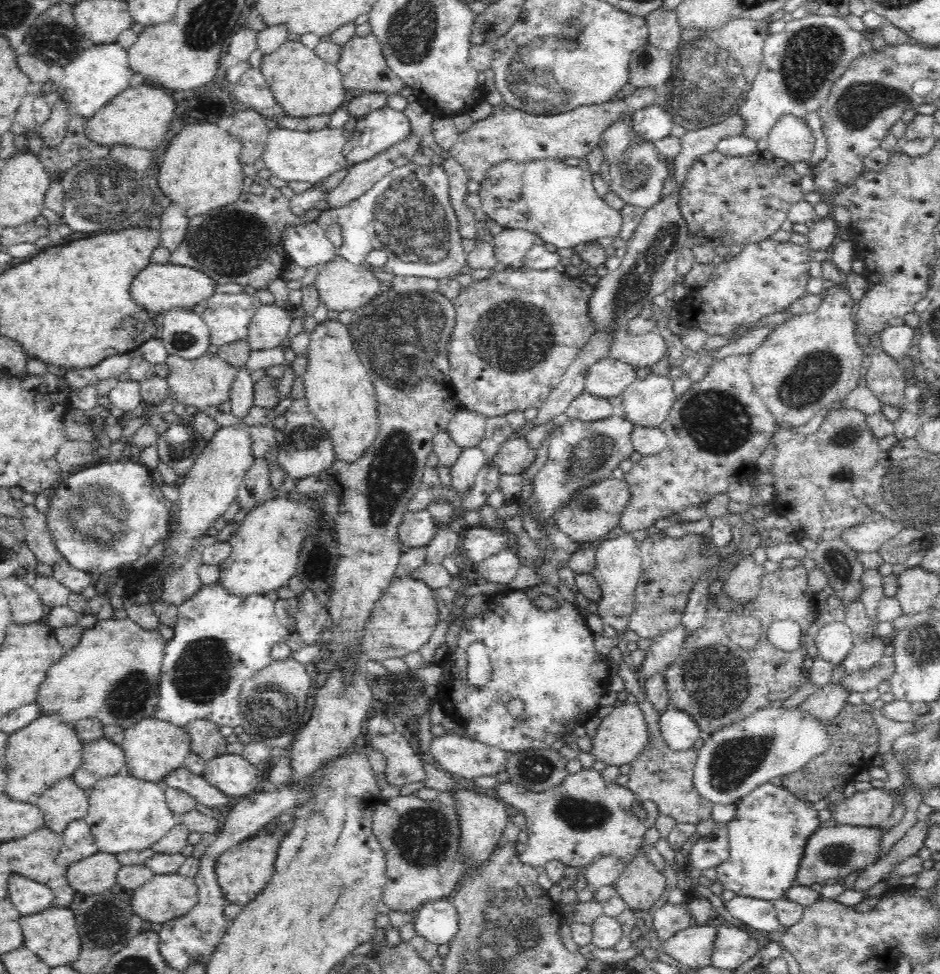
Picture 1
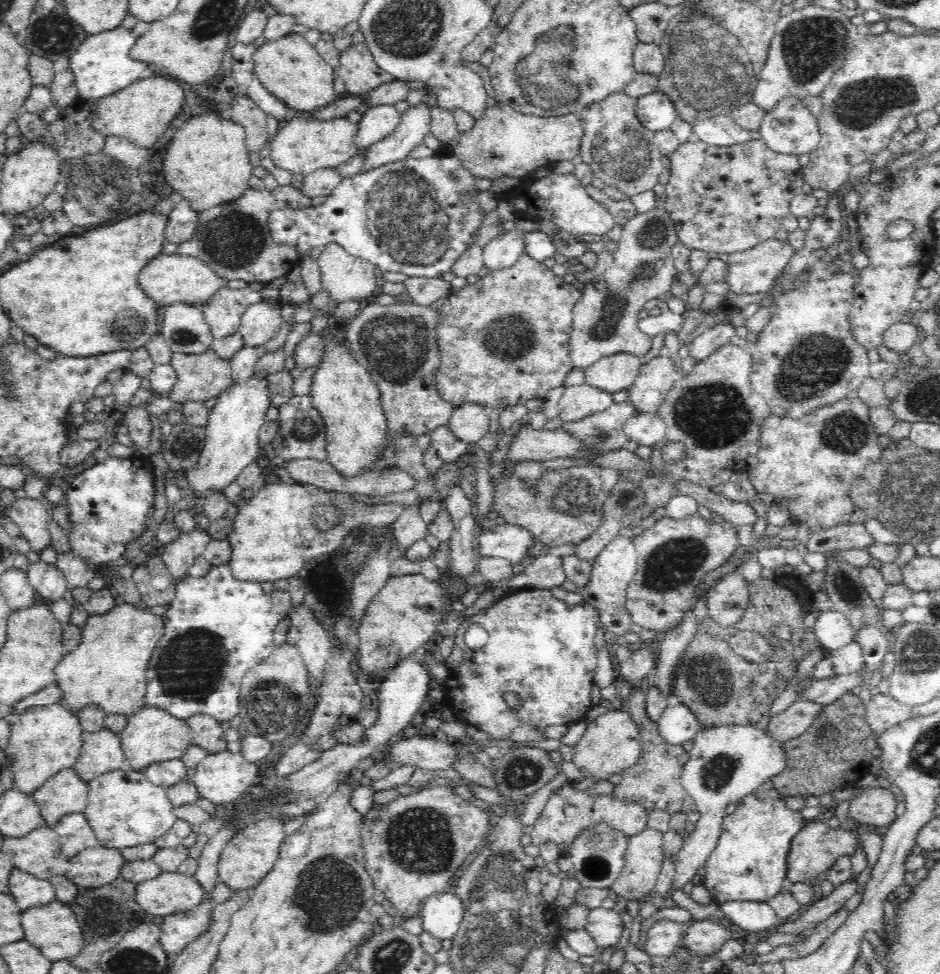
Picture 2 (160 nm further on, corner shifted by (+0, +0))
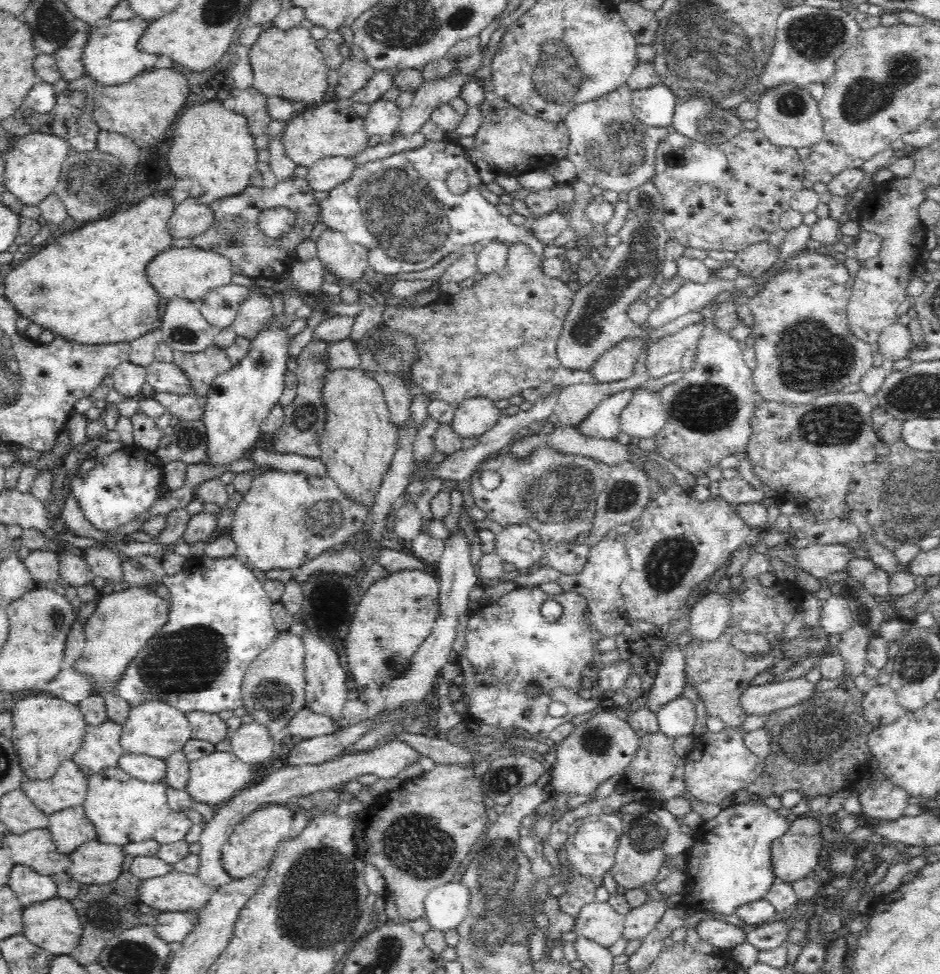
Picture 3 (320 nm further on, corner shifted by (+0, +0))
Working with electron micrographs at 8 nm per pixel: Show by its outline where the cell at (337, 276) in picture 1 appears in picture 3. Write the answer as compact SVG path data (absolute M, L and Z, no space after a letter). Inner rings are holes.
M324 231L317 245L319 262L339 278L339 284L358 284L364 280L369 265L367 250L359 244L350 244L342 233Z

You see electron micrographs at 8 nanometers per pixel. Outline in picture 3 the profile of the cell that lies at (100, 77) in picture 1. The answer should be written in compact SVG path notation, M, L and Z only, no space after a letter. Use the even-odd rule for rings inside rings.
M137 17L133 20L109 21L107 24L92 29L81 56L85 66L85 75L90 81L94 81L96 86L114 87L127 84L133 80L134 76L152 70L159 56L138 50L138 41L148 29L149 23Z

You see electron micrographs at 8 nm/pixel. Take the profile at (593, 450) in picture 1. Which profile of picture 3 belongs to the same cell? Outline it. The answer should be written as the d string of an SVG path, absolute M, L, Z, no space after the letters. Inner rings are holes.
M626 389L604 398L580 424L577 431L592 438L616 440L621 430L621 414L634 396L633 389Z

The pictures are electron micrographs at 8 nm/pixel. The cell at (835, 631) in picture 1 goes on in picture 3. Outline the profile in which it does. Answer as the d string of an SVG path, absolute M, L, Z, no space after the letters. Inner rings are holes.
M832 595L821 603L821 615L818 623L828 637L832 634L844 634L850 628L852 621L853 616L844 598Z

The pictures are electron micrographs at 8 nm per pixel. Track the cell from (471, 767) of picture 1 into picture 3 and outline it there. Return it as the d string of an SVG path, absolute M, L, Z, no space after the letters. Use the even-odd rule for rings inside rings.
M396 738L388 740L380 747L373 748L368 752L356 752L356 754L341 754L336 758L323 762L322 764L308 764L308 766L282 767L269 774L263 781L258 784L252 784L248 788L238 793L233 799L219 806L215 816L203 822L203 832L199 838L201 850L198 854L200 857L200 868L197 875L212 890L222 888L230 884L232 878L221 865L221 850L226 841L230 838L234 828L248 816L252 816L258 808L268 806L268 804L277 804L283 806L292 800L292 798L309 797L314 792L330 790L336 784L342 784L349 780L354 780L363 774L376 774L379 778L390 779L398 776L406 766L410 764L420 764L426 755L418 751L414 745Z

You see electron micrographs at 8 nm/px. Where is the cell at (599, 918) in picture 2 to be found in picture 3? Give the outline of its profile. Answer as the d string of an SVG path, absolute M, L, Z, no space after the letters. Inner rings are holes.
M592 902L578 914L574 931L608 948L624 938L625 916L607 902Z

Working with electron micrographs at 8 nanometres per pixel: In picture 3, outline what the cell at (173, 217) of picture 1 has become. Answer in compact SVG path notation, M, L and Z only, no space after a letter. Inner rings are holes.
M188 197L173 208L169 220L169 230L172 239L194 238L206 232L211 227L213 212L209 206L198 204L192 197Z

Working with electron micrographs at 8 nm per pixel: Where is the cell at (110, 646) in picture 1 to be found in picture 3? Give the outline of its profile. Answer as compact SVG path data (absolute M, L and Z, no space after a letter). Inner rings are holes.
M143 588L124 589L100 596L100 602L84 625L85 641L80 656L74 661L75 674L85 676L94 696L114 696L130 663L142 652L156 632L169 621L168 600Z

